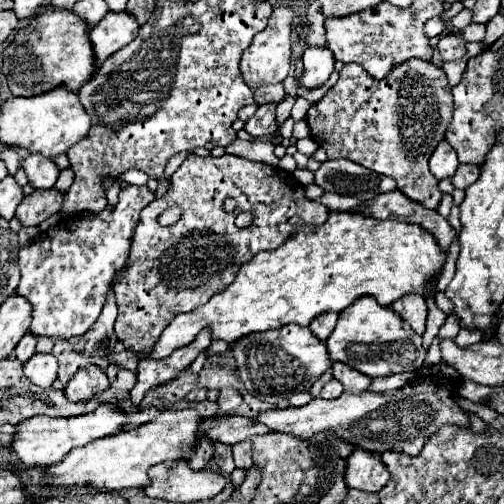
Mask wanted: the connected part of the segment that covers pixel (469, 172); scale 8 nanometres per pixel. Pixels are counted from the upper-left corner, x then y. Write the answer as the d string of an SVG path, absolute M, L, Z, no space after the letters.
M458 165L452 183L456 189L466 189L468 185L472 185L480 175L480 167L478 165Z

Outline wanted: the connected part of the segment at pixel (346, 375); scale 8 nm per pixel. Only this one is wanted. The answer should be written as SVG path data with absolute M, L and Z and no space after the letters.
M332 363L332 371L334 377L344 385L346 393L362 393L368 391L372 379L360 371L354 371L352 367L348 367L346 363Z

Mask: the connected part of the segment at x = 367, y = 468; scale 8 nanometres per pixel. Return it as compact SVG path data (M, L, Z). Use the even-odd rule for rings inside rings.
M354 449L352 455L348 457L346 469L348 487L362 491L380 491L388 483L388 479L390 471L378 455L368 453L364 449Z

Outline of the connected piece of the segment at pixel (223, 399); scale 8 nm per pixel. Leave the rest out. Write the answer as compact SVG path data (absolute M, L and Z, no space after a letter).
M222 389L216 403L218 403L218 409L220 409L218 417L222 417L222 415L232 413L242 403L242 397L240 397L240 393L236 389Z

